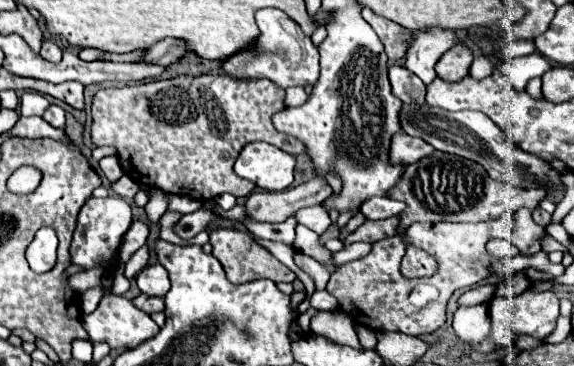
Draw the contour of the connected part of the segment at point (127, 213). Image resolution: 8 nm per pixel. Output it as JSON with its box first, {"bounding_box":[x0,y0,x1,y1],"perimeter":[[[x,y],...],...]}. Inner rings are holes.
{"bounding_box":[70,195,132,273],"perimeter":[[[110,195],[104,199],[90,197],[78,213],[78,225],[70,245],[72,263],[78,265],[82,271],[104,265],[104,273],[112,273],[118,265],[118,251],[130,225],[132,225],[132,209],[122,197],[118,195]]]}

